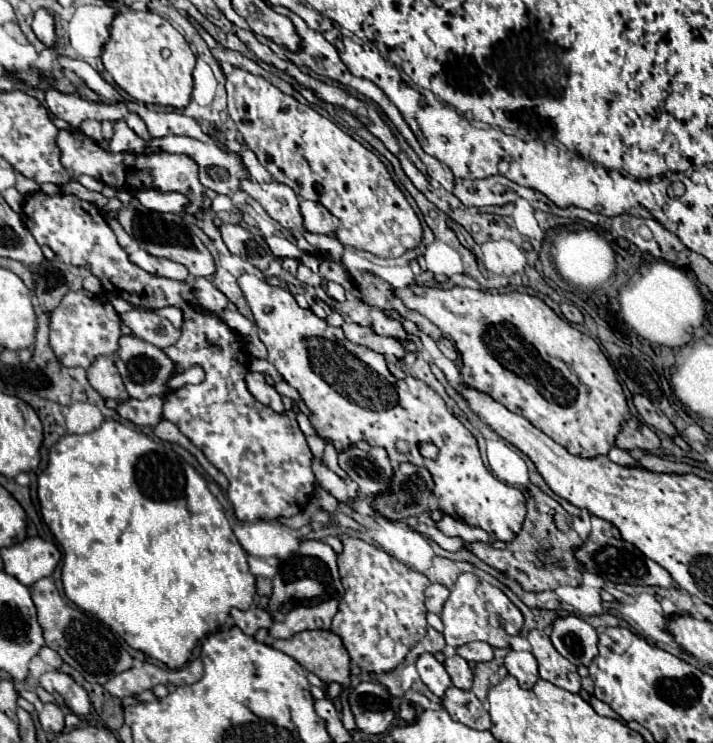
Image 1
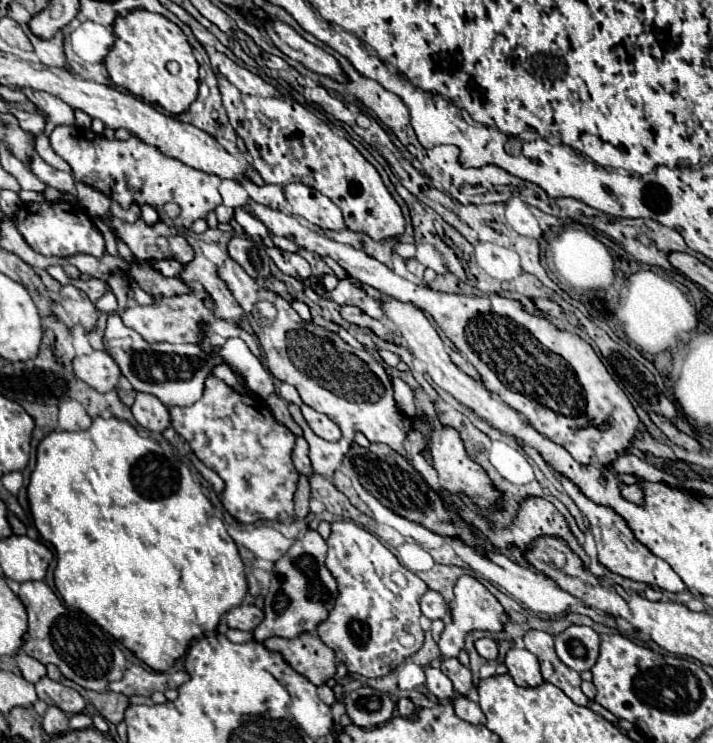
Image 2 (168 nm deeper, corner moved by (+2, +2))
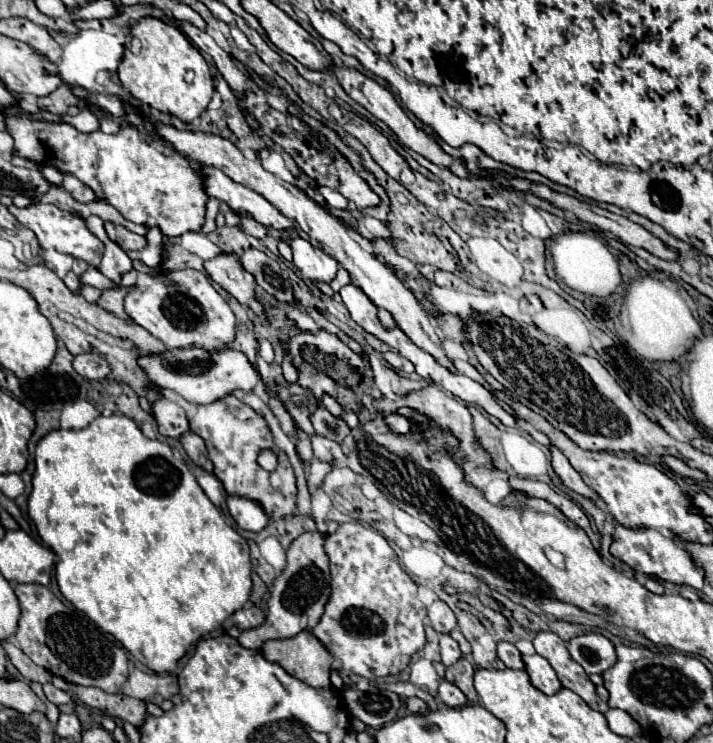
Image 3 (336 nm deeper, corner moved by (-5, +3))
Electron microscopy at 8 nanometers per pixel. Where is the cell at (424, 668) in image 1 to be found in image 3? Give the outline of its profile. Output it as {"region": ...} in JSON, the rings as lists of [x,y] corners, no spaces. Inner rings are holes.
{"region":[[[441,680],[441,686],[439,686],[439,698],[443,700],[443,704],[451,706],[451,708],[459,708],[459,706],[465,706],[467,704],[467,698],[465,694],[451,682],[447,680]]]}

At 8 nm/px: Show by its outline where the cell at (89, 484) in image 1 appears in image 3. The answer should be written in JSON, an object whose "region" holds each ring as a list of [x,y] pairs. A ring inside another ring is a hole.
{"region":[[[119,414],[97,416],[83,430],[53,430],[43,436],[35,448],[35,472],[33,472],[33,490],[29,496],[29,516],[37,526],[37,534],[43,544],[55,554],[55,578],[61,594],[87,618],[91,618],[101,630],[119,640],[141,664],[149,670],[173,672],[177,662],[187,654],[187,650],[205,634],[217,630],[225,618],[235,610],[243,608],[251,594],[251,562],[249,562],[249,544],[241,538],[219,514],[213,502],[205,496],[201,486],[195,482],[193,474],[187,470],[183,458],[175,456],[171,448],[159,440],[149,440],[137,428],[137,424]]]}

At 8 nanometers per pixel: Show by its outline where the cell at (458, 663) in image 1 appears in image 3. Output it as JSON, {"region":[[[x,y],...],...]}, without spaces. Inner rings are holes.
{"region":[[[461,658],[453,666],[447,668],[445,680],[449,680],[451,684],[457,684],[457,688],[461,688],[461,692],[467,696],[467,700],[475,704],[475,702],[479,702],[479,694],[473,688],[473,674],[475,674],[473,664],[469,660]]]}

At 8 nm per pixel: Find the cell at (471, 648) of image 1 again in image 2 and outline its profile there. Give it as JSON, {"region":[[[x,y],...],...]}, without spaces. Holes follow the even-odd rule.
{"region":[[[482,637],[482,639],[478,639],[474,645],[476,645],[478,655],[484,657],[484,659],[488,659],[488,661],[492,661],[492,659],[498,657],[498,647],[496,647],[496,641],[494,641],[494,639]]]}

